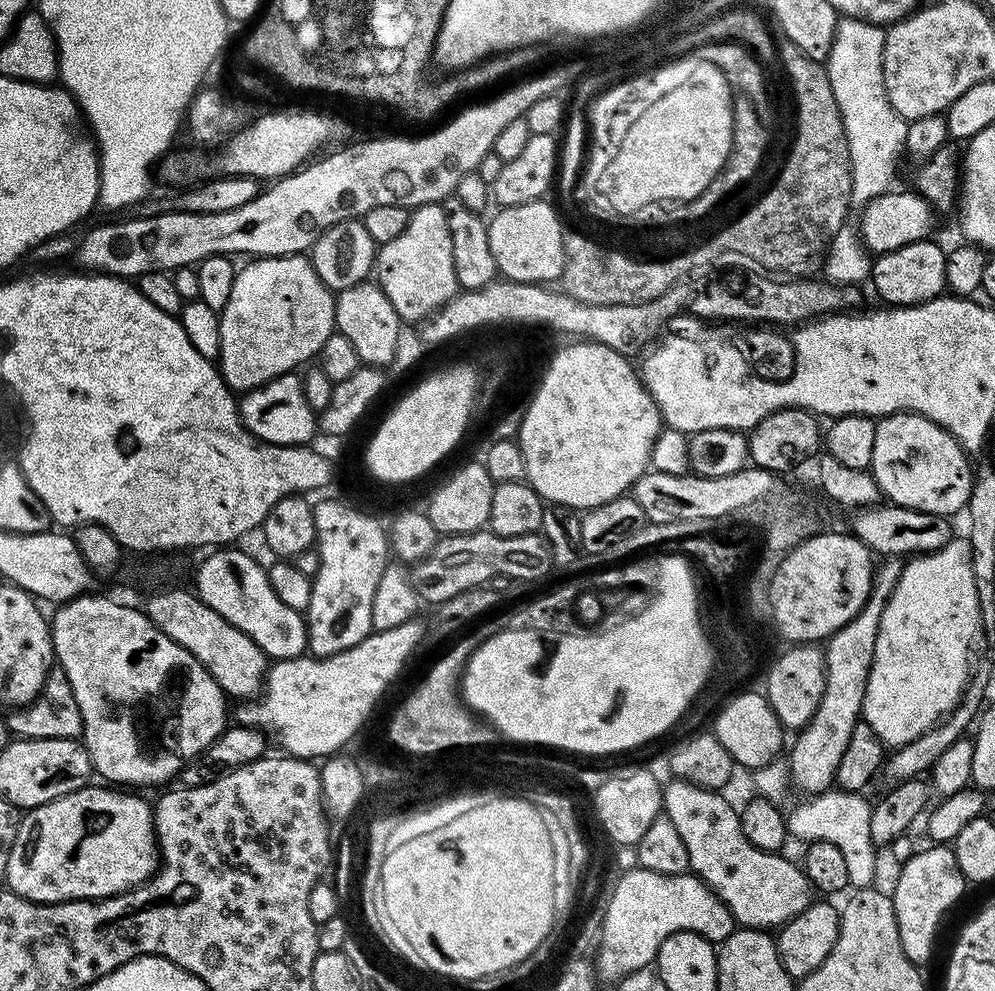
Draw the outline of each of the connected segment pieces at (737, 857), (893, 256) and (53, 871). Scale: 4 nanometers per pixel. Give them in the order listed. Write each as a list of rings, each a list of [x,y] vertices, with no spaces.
[[[675,778],[669,779],[663,785],[664,790],[664,807],[662,809],[663,815],[668,816],[674,827],[678,829],[678,835],[682,838],[682,843],[686,845],[686,854],[688,855],[688,867],[695,875],[699,876],[716,896],[719,897],[720,901],[726,905],[730,910],[730,914],[736,919],[737,925],[745,928],[754,928],[757,930],[776,930],[779,929],[783,924],[786,923],[790,918],[794,918],[798,914],[802,914],[802,910],[806,910],[808,904],[813,903],[814,900],[814,889],[810,881],[808,881],[808,875],[804,873],[803,867],[799,863],[796,864],[792,860],[787,860],[784,854],[777,854],[775,852],[763,852],[758,846],[754,846],[750,842],[750,838],[746,838],[746,834],[742,834],[742,822],[740,821],[739,811],[734,807],[730,801],[724,797],[719,791],[711,788],[703,788],[702,786],[696,786],[694,782],[686,782],[685,780],[678,780]]]
[[[931,239],[919,240],[893,252],[881,252],[871,261],[870,283],[876,287],[885,305],[925,304],[945,291],[948,257],[945,249],[932,243]]]
[[[85,786],[74,790],[74,794],[66,794],[57,800],[46,802],[37,808],[27,809],[19,817],[16,825],[16,837],[12,843],[12,849],[8,855],[6,862],[6,883],[11,891],[17,892],[23,900],[32,900],[36,904],[62,904],[66,900],[83,900],[85,902],[95,902],[105,900],[107,896],[117,896],[119,892],[129,892],[132,888],[144,883],[150,879],[159,869],[160,845],[156,842],[156,827],[152,821],[153,805],[147,804],[140,796],[131,796],[131,791],[117,790],[112,786],[104,786],[108,788],[92,788],[93,786]]]

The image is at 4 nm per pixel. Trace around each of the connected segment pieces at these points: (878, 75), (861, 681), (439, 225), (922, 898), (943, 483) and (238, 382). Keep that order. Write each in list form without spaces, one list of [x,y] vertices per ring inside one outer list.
[[[842,20],[837,23],[831,50],[824,62],[830,78],[836,105],[843,120],[851,162],[851,202],[853,209],[863,209],[882,194],[898,193],[902,184],[894,164],[906,150],[909,121],[904,120],[889,104],[884,82],[883,31],[863,21]]]
[[[884,558],[879,561],[878,567],[874,572],[874,579],[872,581],[872,590],[870,598],[866,602],[866,606],[862,606],[862,610],[858,610],[858,614],[854,618],[850,618],[850,622],[846,622],[846,626],[842,626],[842,630],[838,630],[834,635],[828,637],[826,647],[823,649],[824,653],[824,693],[820,699],[818,710],[810,718],[810,722],[804,728],[799,729],[796,740],[796,745],[792,748],[792,757],[787,757],[786,763],[790,773],[790,780],[793,785],[804,791],[804,794],[815,794],[819,792],[826,792],[833,787],[836,779],[836,771],[838,770],[838,762],[842,762],[842,753],[846,751],[846,746],[850,742],[850,738],[854,734],[854,726],[861,719],[861,708],[863,706],[863,695],[866,694],[867,679],[870,678],[870,666],[874,662],[874,642],[878,642],[878,622],[882,622],[882,610],[886,610],[886,602],[890,598],[890,594],[894,590],[894,586],[898,586],[898,578],[904,570],[905,561],[900,558]]]
[[[443,203],[422,205],[415,209],[408,217],[404,232],[398,234],[398,238],[379,245],[374,276],[404,322],[427,320],[457,295],[452,235]]]
[[[948,846],[921,847],[910,862],[899,865],[900,873],[896,876],[896,889],[890,895],[894,902],[894,914],[898,918],[898,938],[902,938],[902,950],[906,950],[906,958],[917,966],[932,956],[932,947],[936,944],[936,931],[944,920],[944,915],[960,900],[966,889],[966,881],[962,870],[958,870],[956,855]]]
[[[895,412],[875,423],[870,471],[891,503],[949,518],[967,509],[974,468],[968,465],[969,453],[947,430],[916,412]]]
[[[303,255],[256,258],[237,271],[230,298],[218,313],[220,317],[220,355],[218,367],[225,384],[236,394],[247,394],[276,379],[297,371],[299,364],[319,357],[326,338],[336,328],[336,302],[331,288],[327,288],[312,268],[311,259]]]

